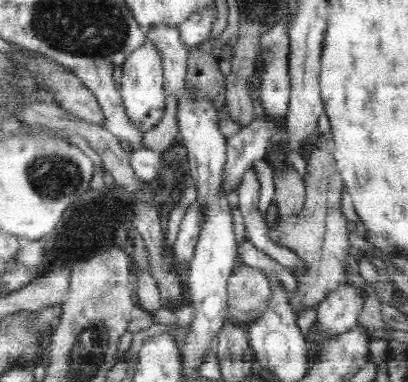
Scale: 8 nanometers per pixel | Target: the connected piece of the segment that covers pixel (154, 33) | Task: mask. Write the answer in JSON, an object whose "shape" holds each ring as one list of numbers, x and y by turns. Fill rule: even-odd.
{"shape":[[155,27,148,32,147,38,152,39,162,53,163,91,176,95,185,87,189,47,182,42,178,27]]}

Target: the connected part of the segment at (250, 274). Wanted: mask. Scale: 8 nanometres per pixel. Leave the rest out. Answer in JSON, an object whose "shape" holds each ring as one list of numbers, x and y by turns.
{"shape":[[242,263,237,266,227,284,228,317,240,320,240,325,258,318,271,297,270,279,263,270]]}

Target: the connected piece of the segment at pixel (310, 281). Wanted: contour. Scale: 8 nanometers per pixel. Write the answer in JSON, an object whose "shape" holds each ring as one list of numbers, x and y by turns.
{"shape":[[331,133,329,135,318,134,316,144,308,156,307,172,303,175,306,198,302,210,294,216,279,214,276,222,268,225,268,230,266,230,272,241,280,242,280,245,290,249,300,257,300,261,306,262,308,266,306,276,298,278,298,292,288,300,294,311,302,306,316,306,333,290,347,284,344,269,349,261,348,234,352,225,348,218,344,217,344,210,341,206,341,198,344,198,344,185,335,164,334,149]]}

